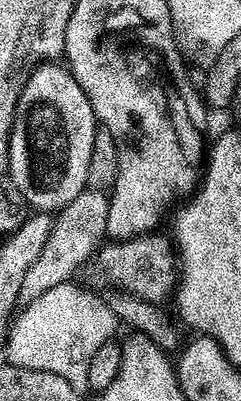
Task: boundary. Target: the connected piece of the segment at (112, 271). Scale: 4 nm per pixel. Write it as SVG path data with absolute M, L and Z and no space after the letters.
M149 233L139 239L105 242L94 256L97 277L112 289L137 295L147 303L163 304L163 299L167 295L169 298L178 286L178 255L173 244L165 239L160 233Z

